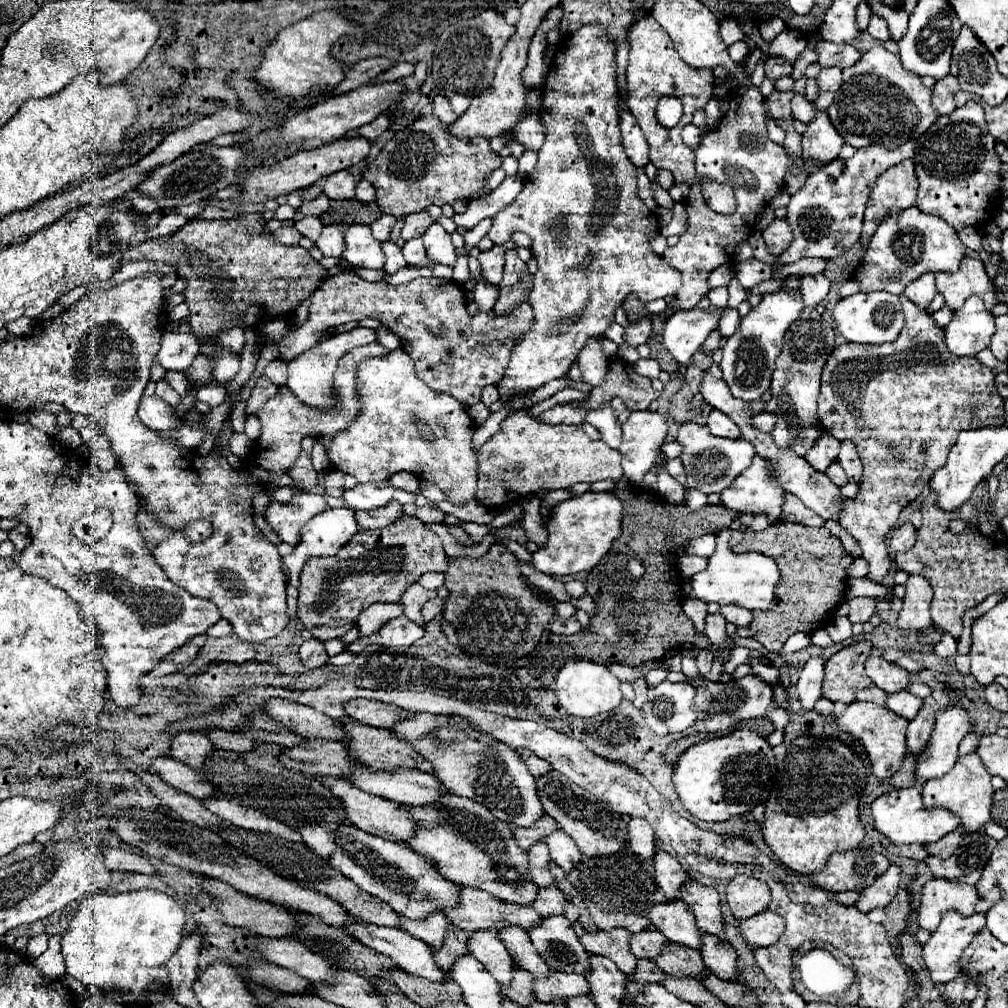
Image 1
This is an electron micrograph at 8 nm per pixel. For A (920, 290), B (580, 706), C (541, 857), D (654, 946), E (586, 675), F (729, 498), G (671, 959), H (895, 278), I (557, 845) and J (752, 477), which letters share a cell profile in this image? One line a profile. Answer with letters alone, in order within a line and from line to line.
A
B E
C
D
F J
G
H
I

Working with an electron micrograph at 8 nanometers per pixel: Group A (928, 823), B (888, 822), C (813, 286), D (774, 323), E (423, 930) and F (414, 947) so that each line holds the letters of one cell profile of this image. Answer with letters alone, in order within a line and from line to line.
A B
C
D
E
F

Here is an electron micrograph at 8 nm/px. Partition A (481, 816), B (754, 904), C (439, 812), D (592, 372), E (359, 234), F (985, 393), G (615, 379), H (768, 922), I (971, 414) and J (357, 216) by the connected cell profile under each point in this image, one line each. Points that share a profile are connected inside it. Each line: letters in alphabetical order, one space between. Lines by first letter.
A C
B
D
E
F I
G
H
J

